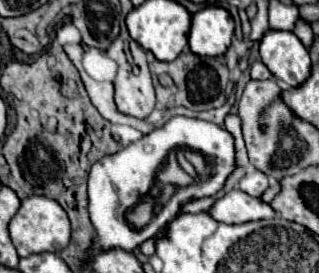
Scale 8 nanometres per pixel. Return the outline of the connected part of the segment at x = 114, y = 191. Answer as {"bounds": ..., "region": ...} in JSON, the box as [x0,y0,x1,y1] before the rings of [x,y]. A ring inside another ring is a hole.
{"bounds":[88,117,236,251],"region":[[[172,117],[164,127],[154,129],[150,135],[144,135],[140,141],[124,147],[122,151],[118,151],[118,155],[108,155],[92,165],[90,177],[88,177],[88,197],[90,197],[88,211],[90,211],[92,225],[96,229],[96,243],[100,243],[102,249],[120,247],[126,251],[134,251],[140,243],[150,239],[162,225],[166,225],[178,213],[180,205],[194,199],[216,195],[224,187],[224,183],[228,181],[234,169],[236,169],[236,147],[234,147],[232,133],[228,133],[224,127],[216,123],[188,119],[188,117]],[[178,147],[200,151],[204,157],[212,159],[210,179],[192,183],[188,187],[178,187],[176,193],[170,197],[170,201],[162,205],[160,211],[144,227],[136,229],[126,219],[126,211],[134,209],[150,193],[160,165],[164,165],[164,161],[168,159],[168,153]]]}

